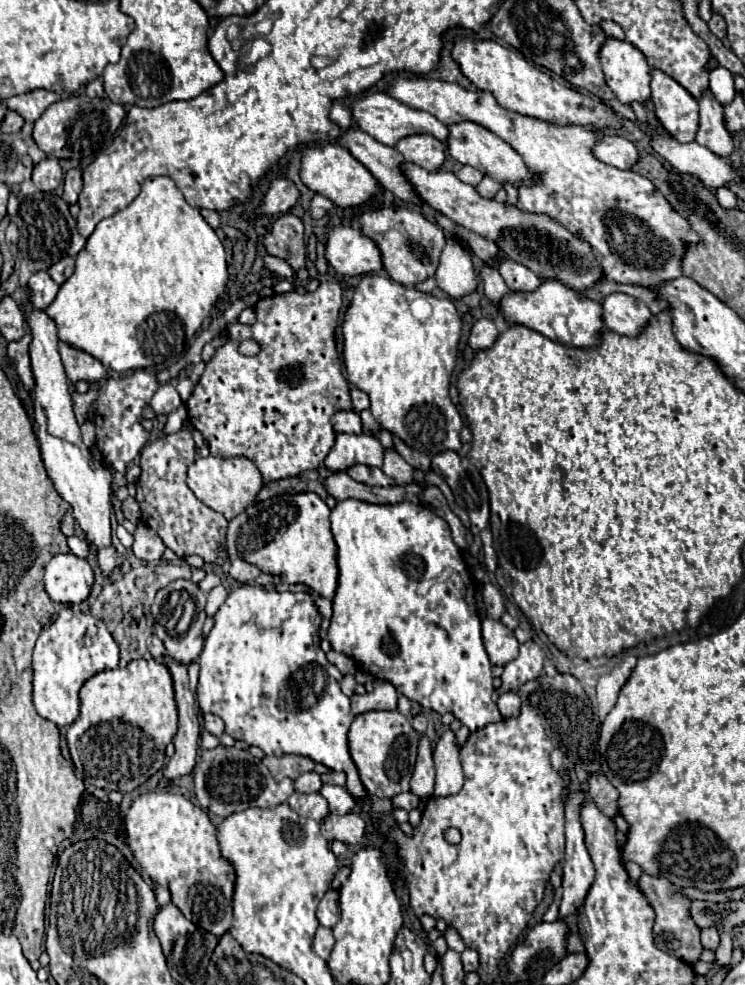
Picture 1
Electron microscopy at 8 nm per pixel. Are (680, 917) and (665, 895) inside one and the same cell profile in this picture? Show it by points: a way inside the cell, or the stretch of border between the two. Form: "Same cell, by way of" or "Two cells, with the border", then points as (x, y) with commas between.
Same cell, by way of (675, 906)

